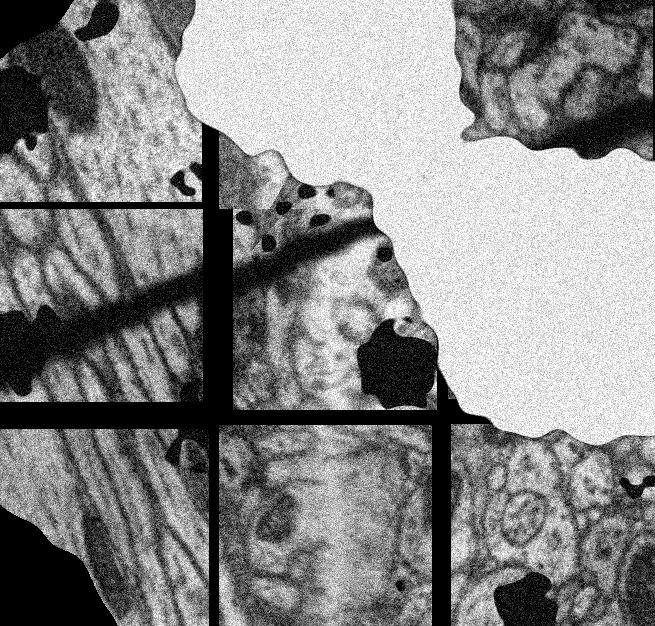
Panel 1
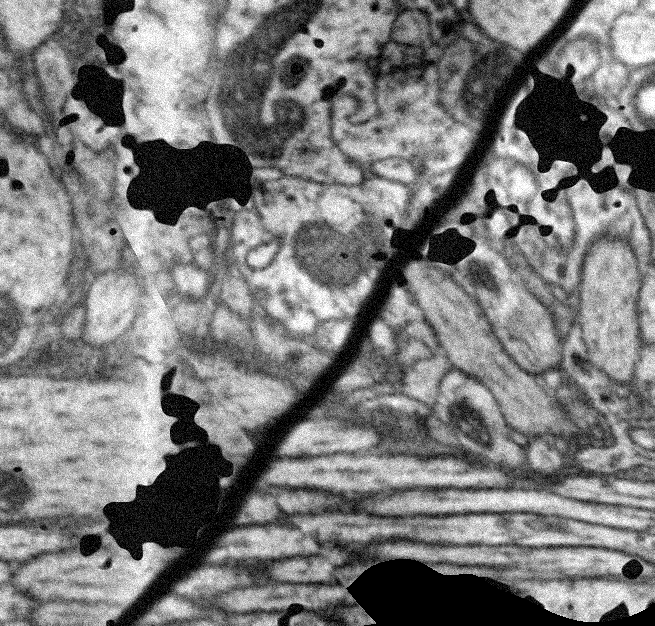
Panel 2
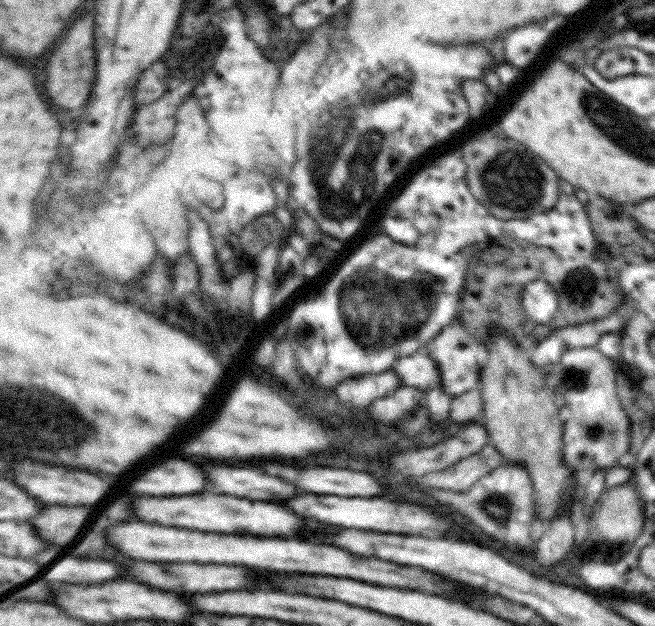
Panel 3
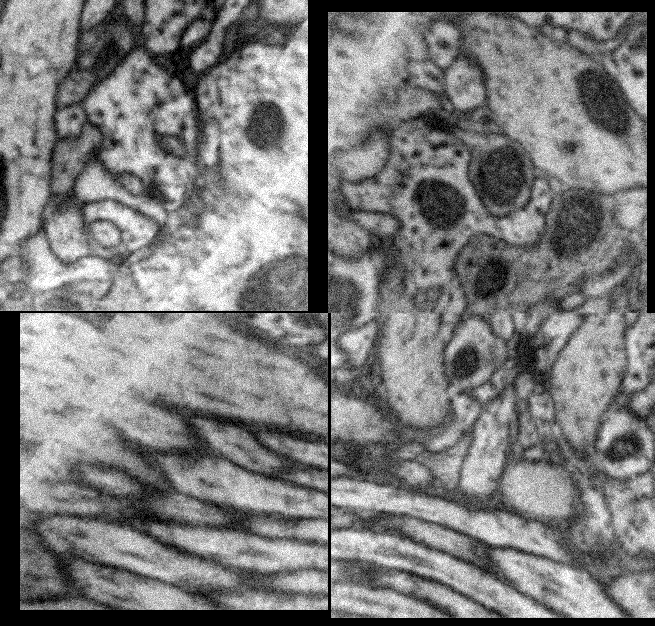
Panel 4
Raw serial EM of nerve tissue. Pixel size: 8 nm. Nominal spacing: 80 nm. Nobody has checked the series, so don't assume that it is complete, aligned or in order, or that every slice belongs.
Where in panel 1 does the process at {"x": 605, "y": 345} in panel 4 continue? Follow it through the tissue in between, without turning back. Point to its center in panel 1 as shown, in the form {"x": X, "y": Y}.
{"x": 486, "y": 609}

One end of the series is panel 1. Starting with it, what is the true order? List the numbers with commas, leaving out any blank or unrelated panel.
1, 2, 3, 4

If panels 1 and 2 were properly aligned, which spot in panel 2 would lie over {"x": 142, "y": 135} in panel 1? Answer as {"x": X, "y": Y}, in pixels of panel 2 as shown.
{"x": 26, "y": 442}

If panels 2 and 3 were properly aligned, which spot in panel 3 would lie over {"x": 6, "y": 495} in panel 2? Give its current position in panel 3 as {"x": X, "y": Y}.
{"x": 48, "y": 431}

